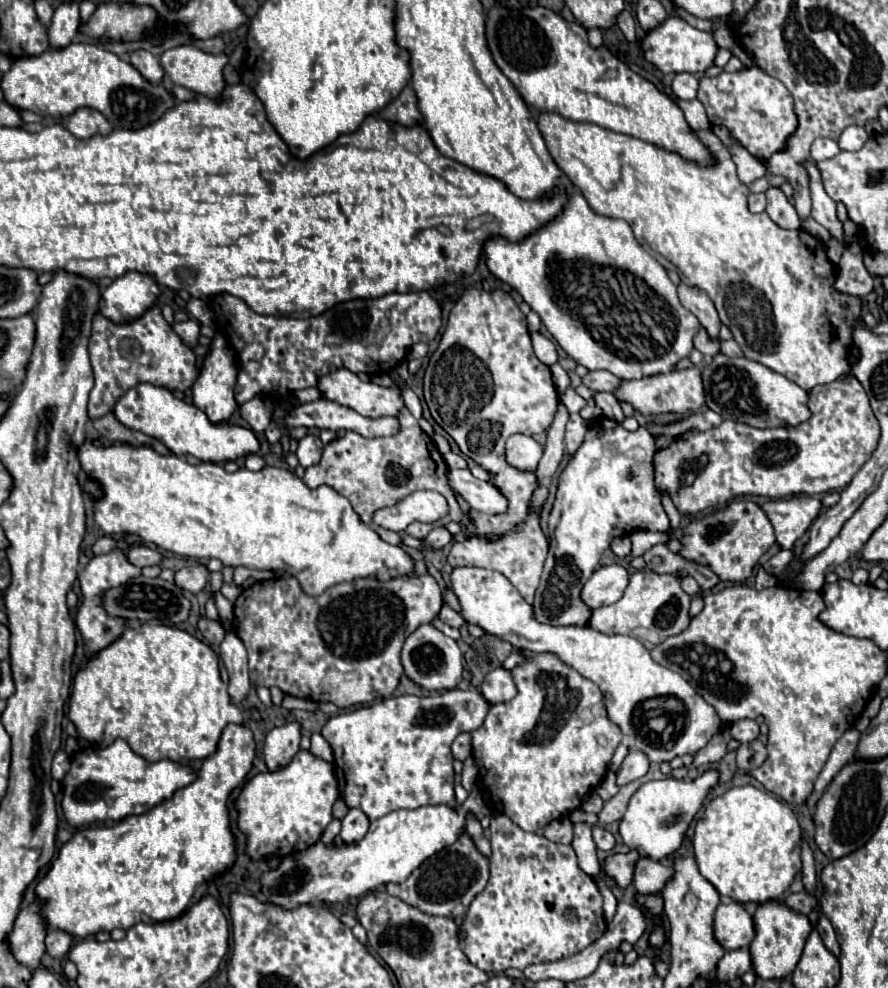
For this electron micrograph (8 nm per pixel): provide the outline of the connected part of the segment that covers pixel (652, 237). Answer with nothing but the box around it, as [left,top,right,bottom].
[538,112,860,392]

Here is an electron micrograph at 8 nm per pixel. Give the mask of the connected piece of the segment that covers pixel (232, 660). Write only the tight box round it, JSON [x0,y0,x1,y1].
[219,632,250,704]

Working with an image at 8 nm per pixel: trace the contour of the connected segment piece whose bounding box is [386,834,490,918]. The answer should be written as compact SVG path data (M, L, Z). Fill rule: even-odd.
M462 834L458 842L448 846L446 850L430 856L422 866L418 866L410 878L402 884L388 884L386 890L390 896L396 896L404 900L406 904L432 914L432 916L456 916L456 908L468 910L468 904L476 894L480 894L488 882L490 870L488 870L488 858L478 852L478 848L472 844L468 834Z

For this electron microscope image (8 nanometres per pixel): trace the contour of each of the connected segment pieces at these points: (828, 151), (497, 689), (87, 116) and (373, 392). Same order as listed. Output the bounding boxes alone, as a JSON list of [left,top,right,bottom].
[[810,138,840,162],[480,668,516,704],[66,108,112,138],[318,368,402,418]]

